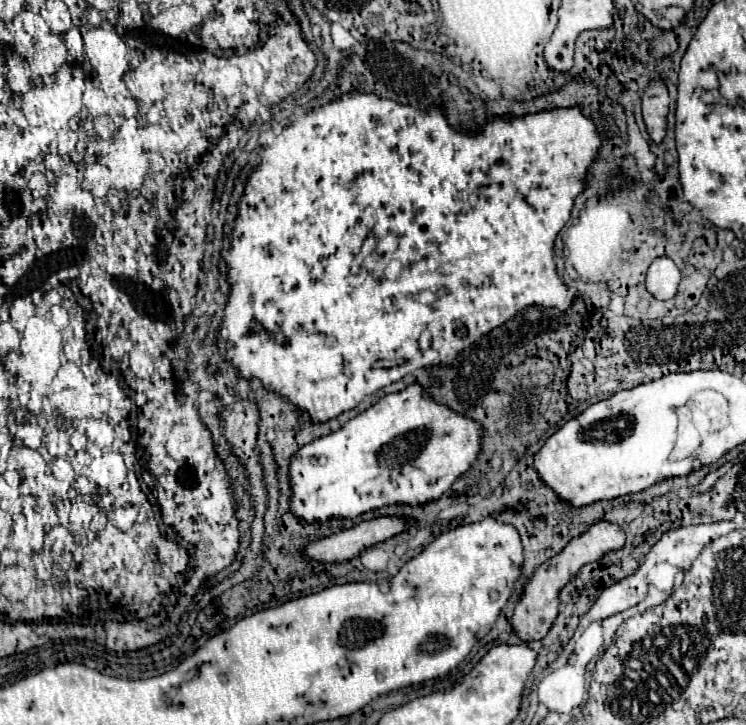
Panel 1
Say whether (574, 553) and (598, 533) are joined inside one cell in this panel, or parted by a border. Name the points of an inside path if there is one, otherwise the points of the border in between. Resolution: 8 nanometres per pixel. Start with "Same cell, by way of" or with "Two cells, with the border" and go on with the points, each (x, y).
Same cell, by way of (590, 549)

